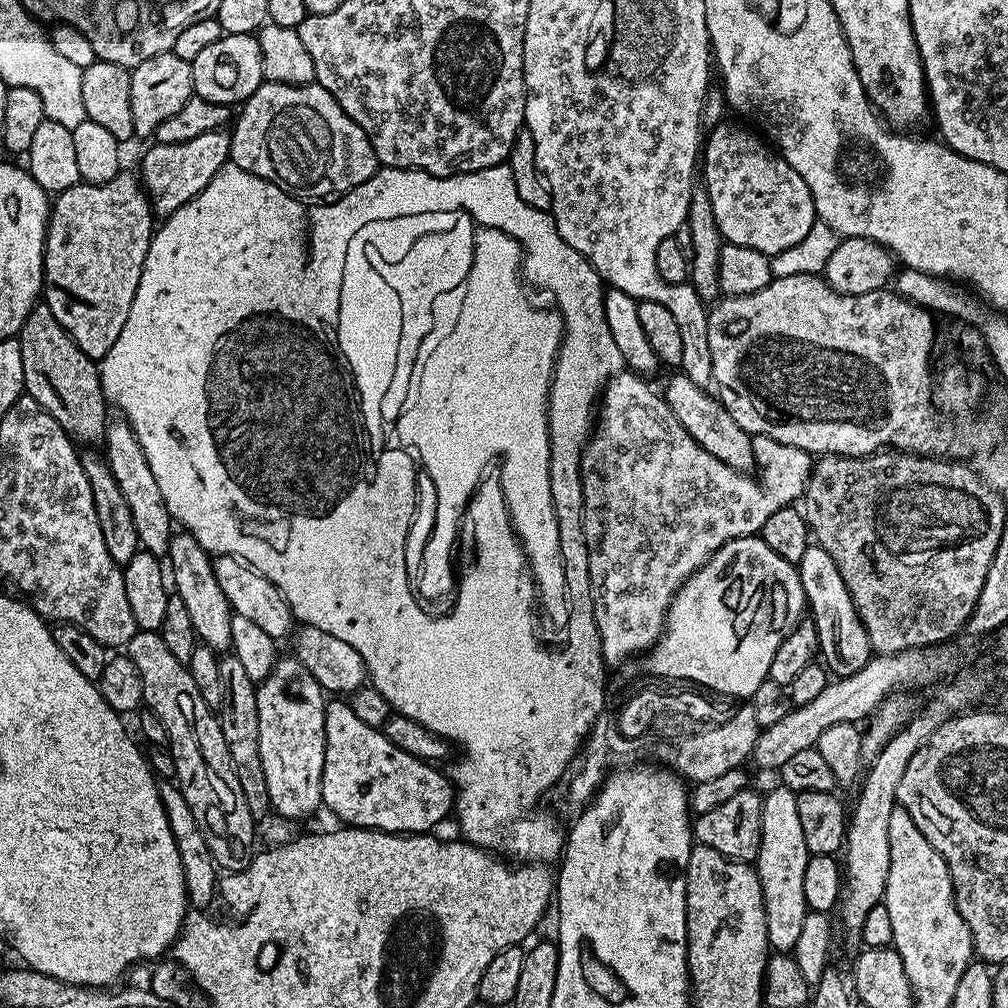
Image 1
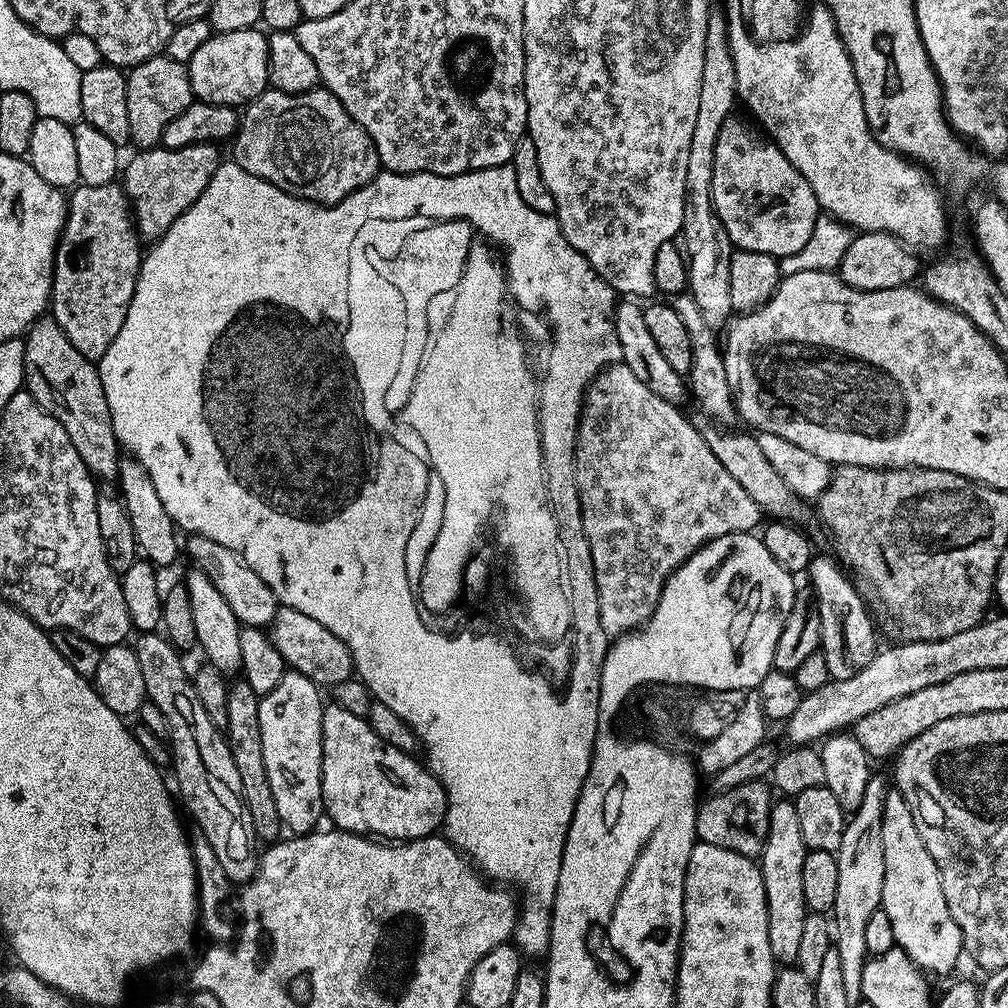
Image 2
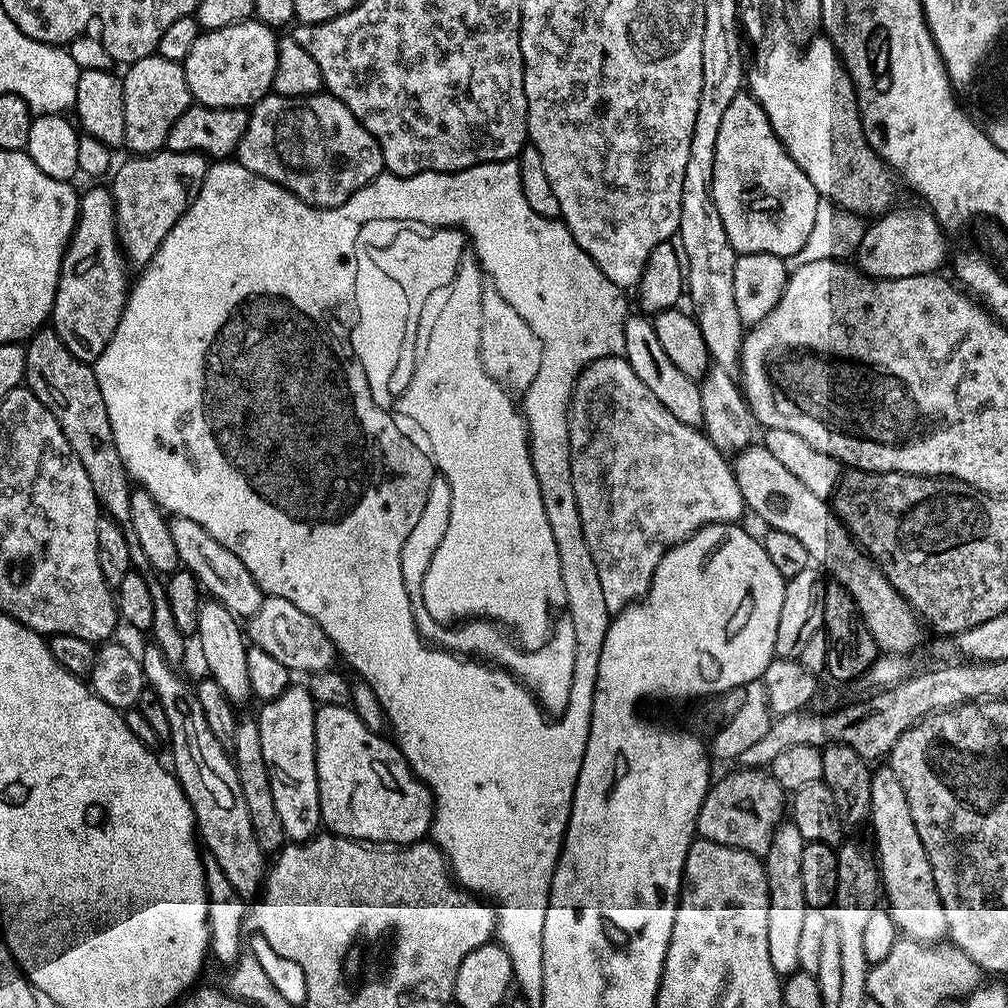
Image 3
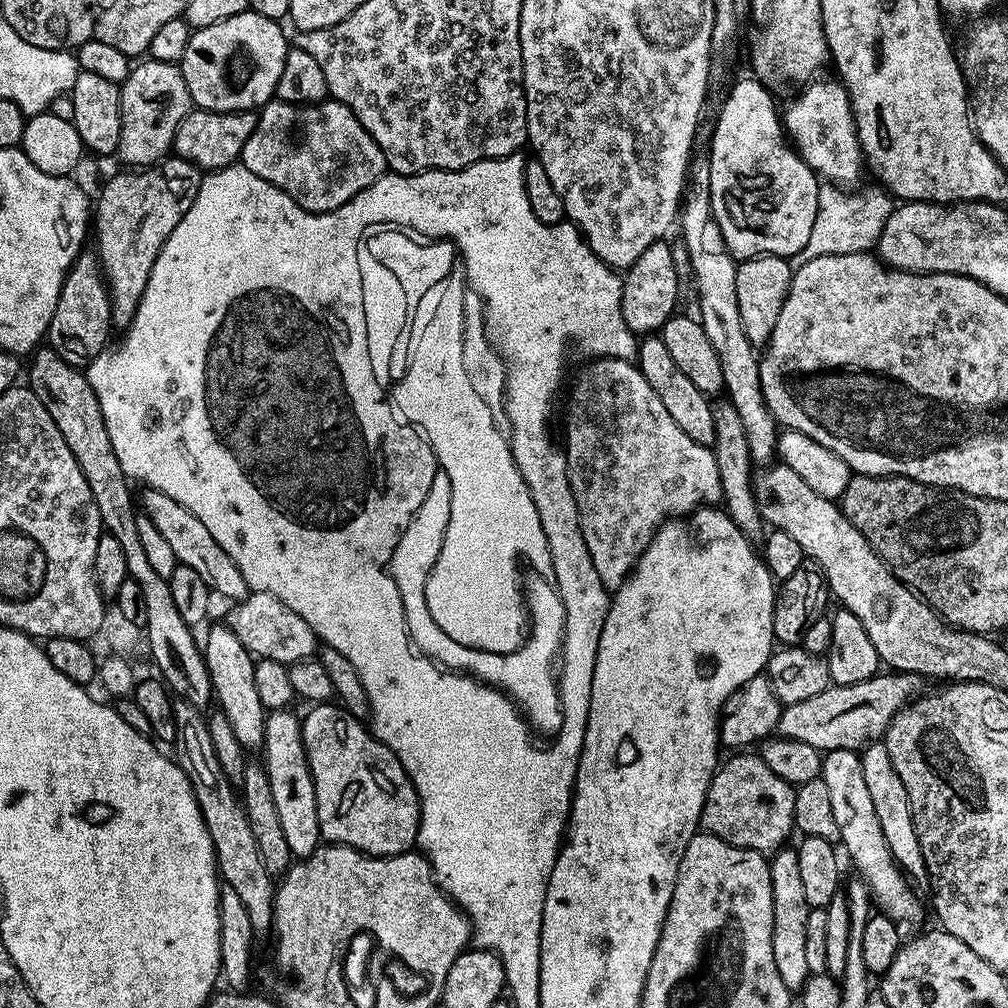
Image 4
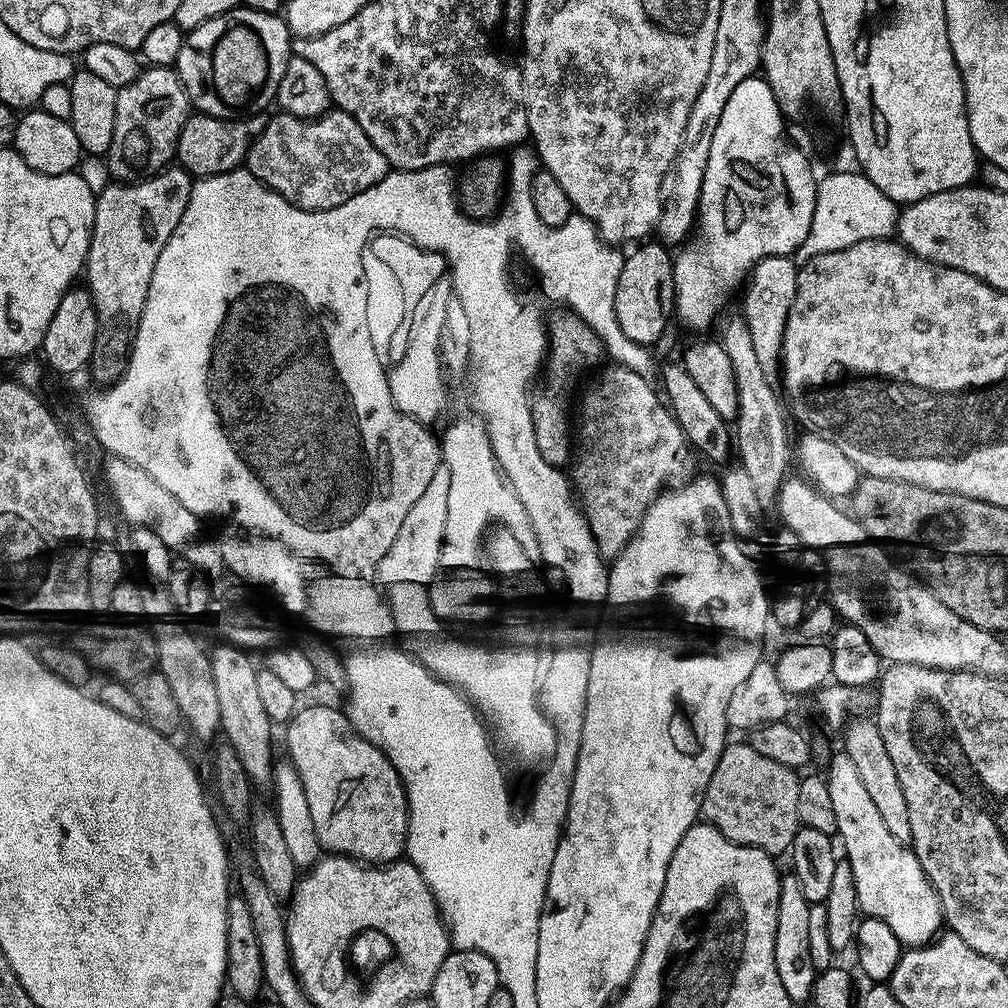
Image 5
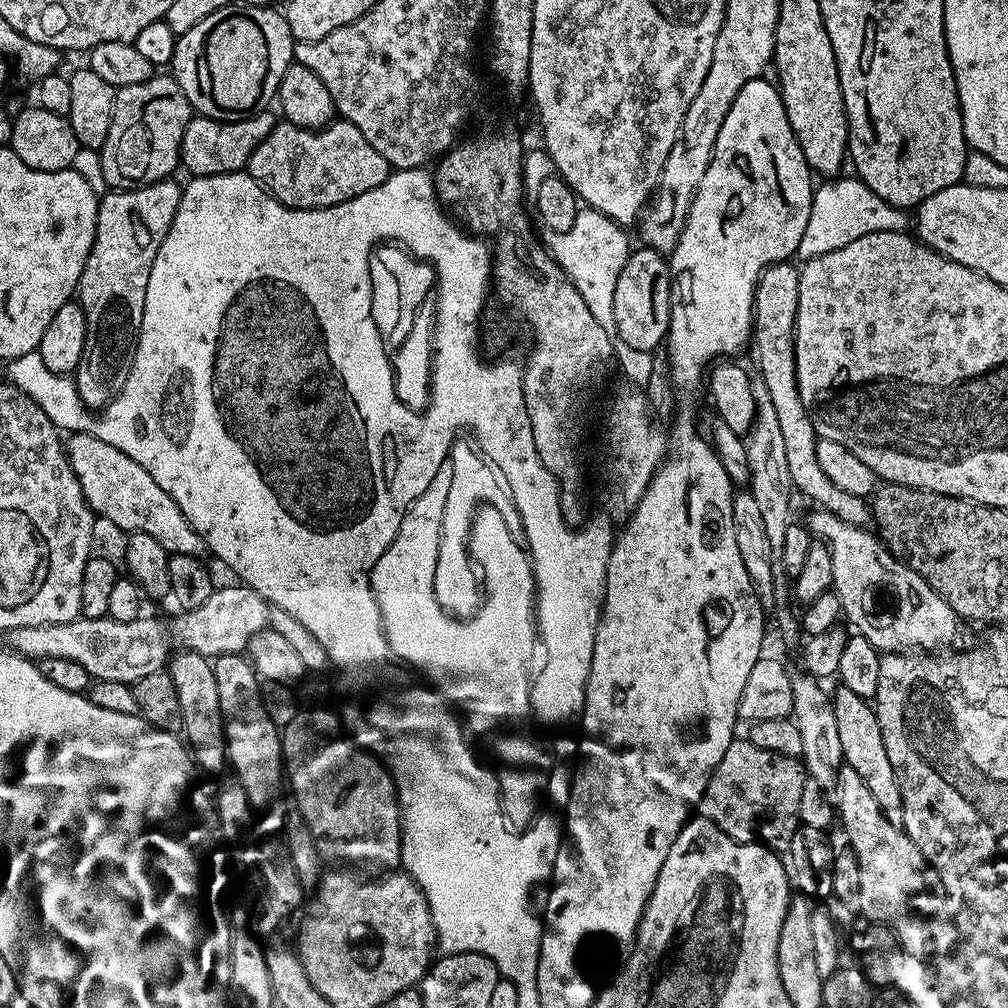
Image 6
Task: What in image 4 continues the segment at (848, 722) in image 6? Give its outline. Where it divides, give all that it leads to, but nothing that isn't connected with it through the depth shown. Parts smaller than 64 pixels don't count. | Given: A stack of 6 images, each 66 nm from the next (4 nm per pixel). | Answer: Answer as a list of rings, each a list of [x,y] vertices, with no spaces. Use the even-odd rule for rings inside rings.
[[[873,742],[860,752],[860,761],[866,786],[870,789],[870,799],[874,801],[874,810],[878,814],[878,826],[882,828],[882,838],[886,838],[886,846],[890,848],[894,862],[905,876],[913,881],[923,881],[928,871],[922,858],[922,846],[918,846],[918,834],[914,830],[906,786],[902,786],[902,778],[898,778],[898,770],[894,770],[894,762],[890,762],[888,748],[883,742]]]

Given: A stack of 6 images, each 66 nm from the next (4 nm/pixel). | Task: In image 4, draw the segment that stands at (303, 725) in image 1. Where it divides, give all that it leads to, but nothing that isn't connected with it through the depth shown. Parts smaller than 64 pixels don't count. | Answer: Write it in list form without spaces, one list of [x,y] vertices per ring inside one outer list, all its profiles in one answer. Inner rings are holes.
[[[292,710],[268,712],[264,722],[264,742],[262,745],[262,763],[270,778],[270,790],[274,790],[274,806],[278,806],[278,818],[282,822],[282,831],[286,843],[290,845],[293,857],[303,858],[321,847],[322,837],[318,826],[318,802],[314,794],[314,782],[310,774],[310,766],[306,758],[306,750],[302,742],[302,723],[299,715],[295,716]]]

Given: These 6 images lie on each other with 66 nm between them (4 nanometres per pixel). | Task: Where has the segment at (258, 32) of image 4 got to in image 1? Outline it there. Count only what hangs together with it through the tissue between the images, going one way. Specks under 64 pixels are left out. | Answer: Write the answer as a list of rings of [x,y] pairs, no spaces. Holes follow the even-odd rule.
[[[234,34],[221,36],[218,42],[206,46],[198,58],[190,61],[192,66],[192,91],[210,102],[229,106],[243,105],[265,83],[262,66],[262,50],[255,35]]]

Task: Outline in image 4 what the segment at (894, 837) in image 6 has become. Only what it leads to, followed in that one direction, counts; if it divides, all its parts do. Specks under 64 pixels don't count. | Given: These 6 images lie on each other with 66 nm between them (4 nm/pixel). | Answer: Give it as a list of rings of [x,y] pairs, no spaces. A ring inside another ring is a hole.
[[[839,748],[825,752],[822,756],[820,776],[830,786],[830,806],[834,809],[834,819],[840,831],[839,843],[844,844],[850,859],[856,863],[859,875],[871,893],[875,907],[892,920],[916,920],[920,916],[920,900],[911,888],[909,877],[901,872],[894,862],[886,838],[882,838],[882,828],[878,826],[878,814],[874,810],[874,801],[870,799],[870,789],[862,774],[860,752],[850,748]]]

